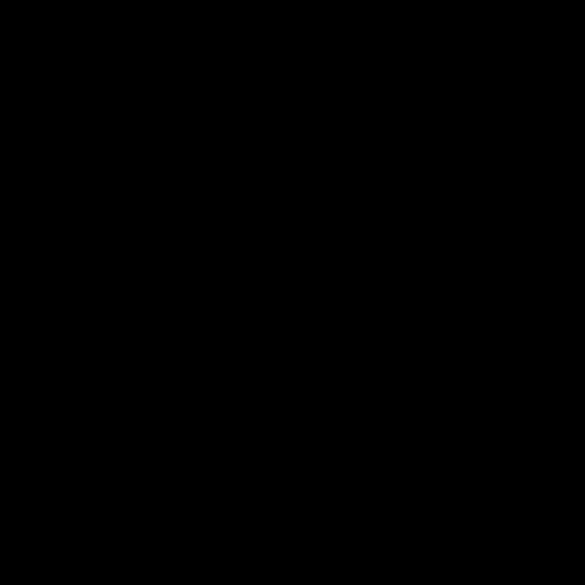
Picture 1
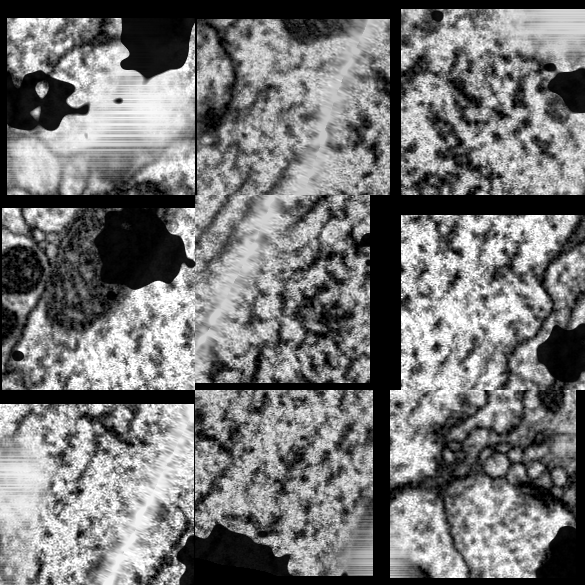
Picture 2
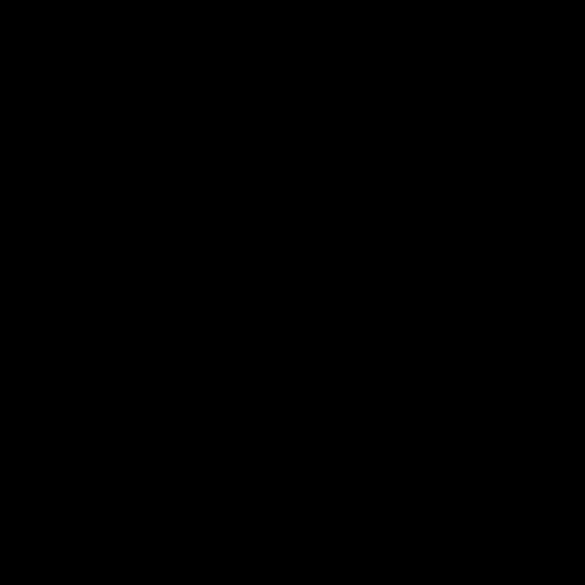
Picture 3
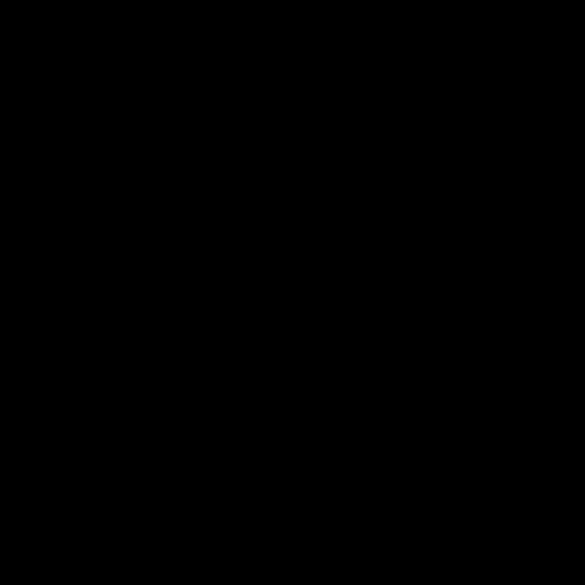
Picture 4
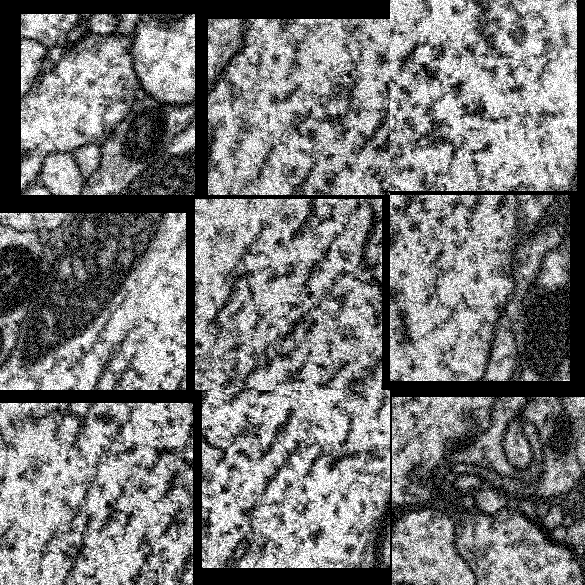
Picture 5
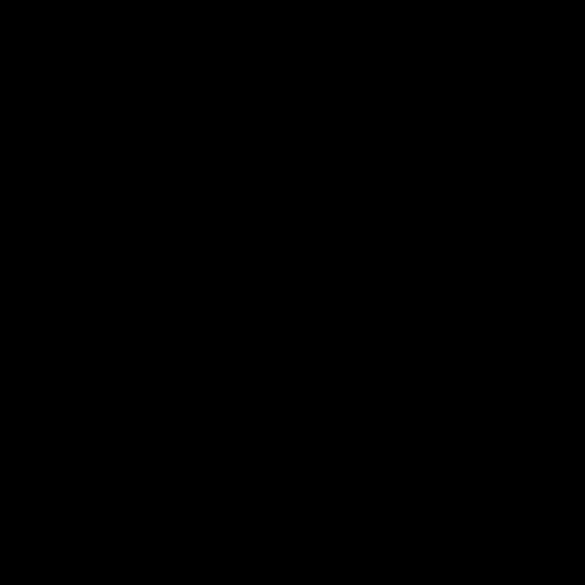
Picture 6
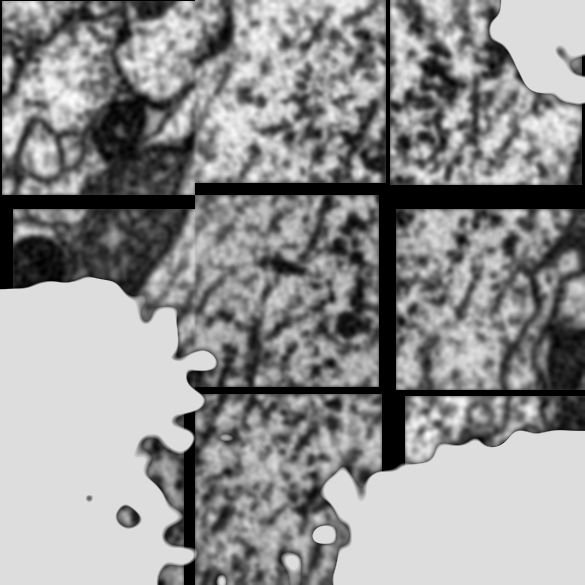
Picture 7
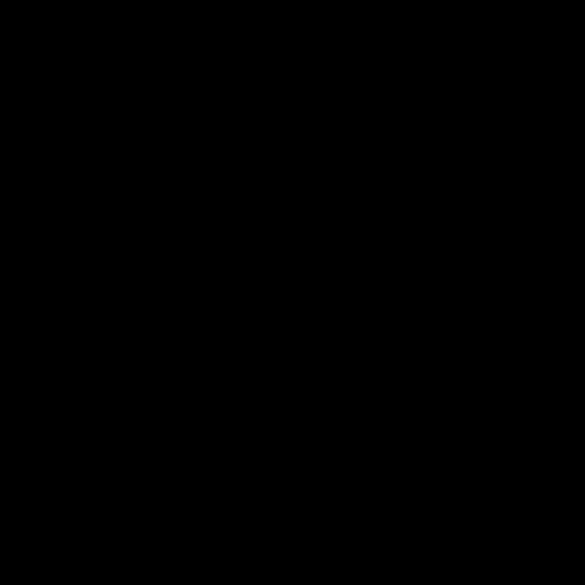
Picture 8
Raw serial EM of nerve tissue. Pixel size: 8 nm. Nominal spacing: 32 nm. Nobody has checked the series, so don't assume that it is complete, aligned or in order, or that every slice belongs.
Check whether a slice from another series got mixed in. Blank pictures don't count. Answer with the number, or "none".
none

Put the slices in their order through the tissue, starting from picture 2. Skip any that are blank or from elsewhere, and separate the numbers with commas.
2, 7, 5

